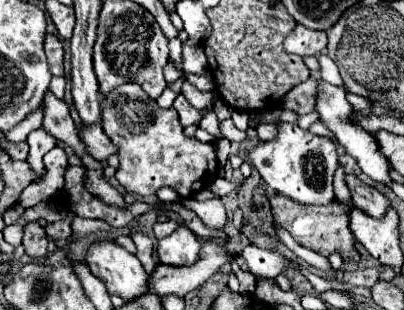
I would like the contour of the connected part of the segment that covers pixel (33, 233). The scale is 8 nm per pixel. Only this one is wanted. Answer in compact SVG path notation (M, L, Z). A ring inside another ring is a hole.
M28 222L24 226L24 250L28 256L32 258L42 258L46 256L46 246L48 246L48 238L44 228L38 222Z

